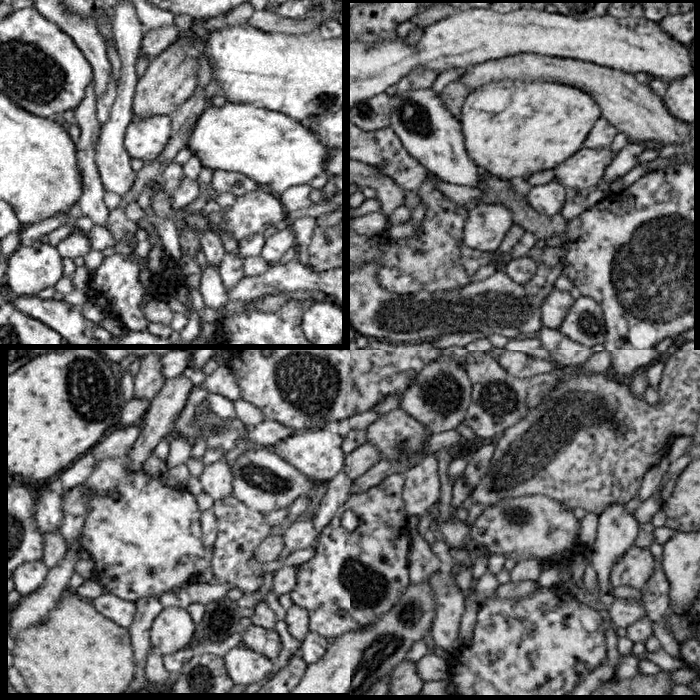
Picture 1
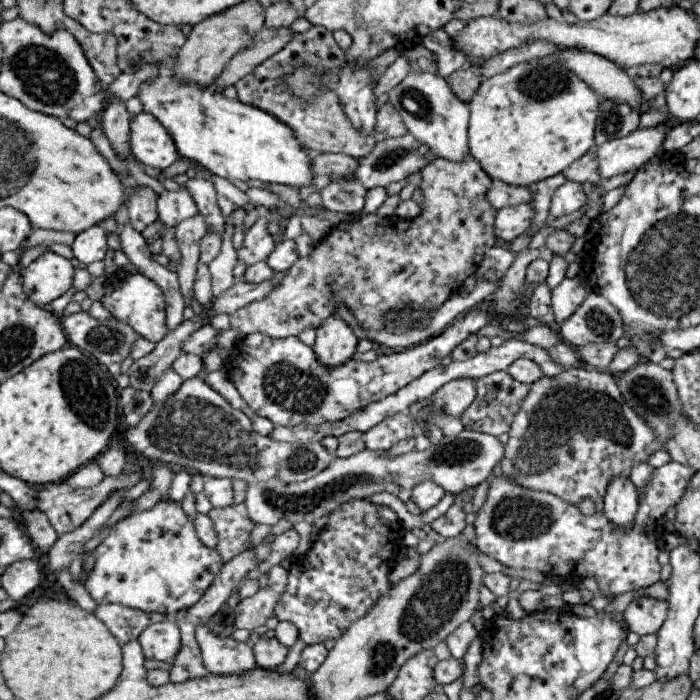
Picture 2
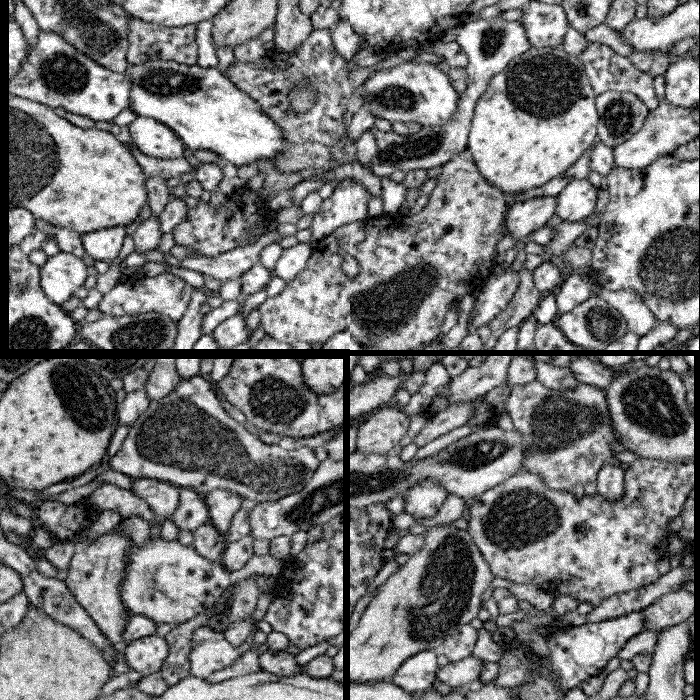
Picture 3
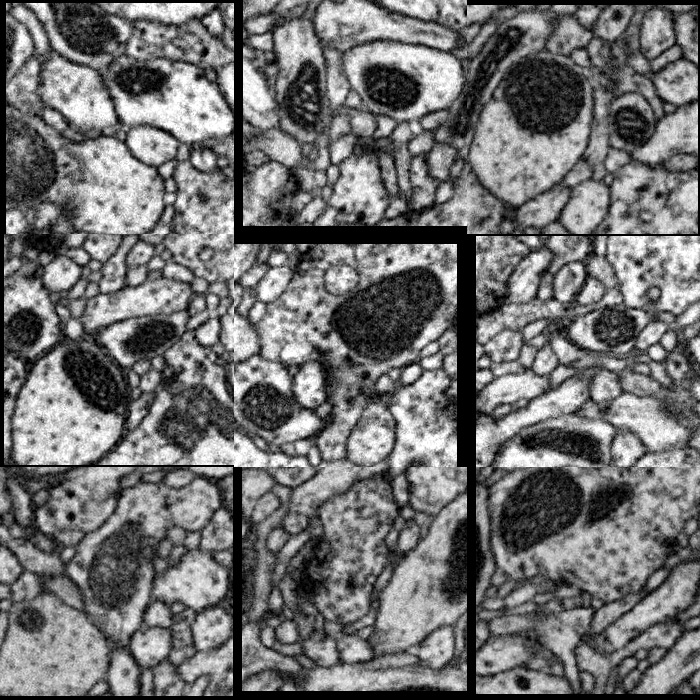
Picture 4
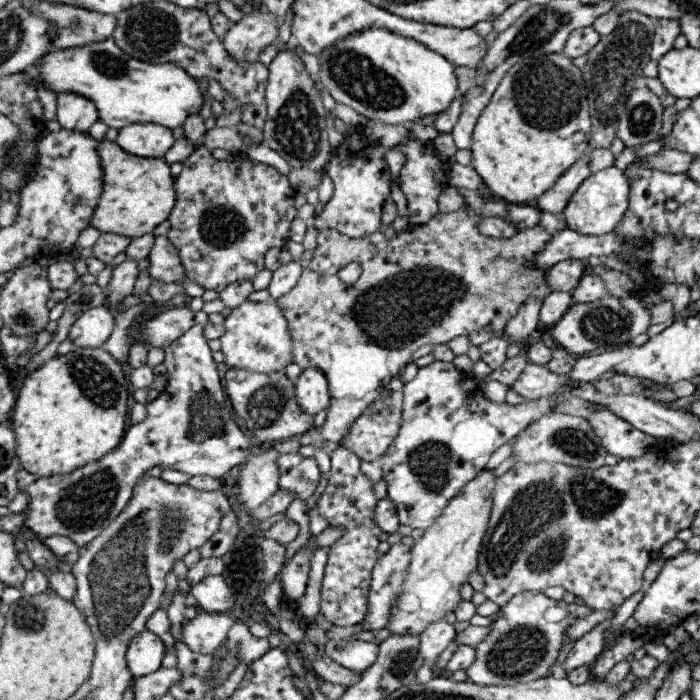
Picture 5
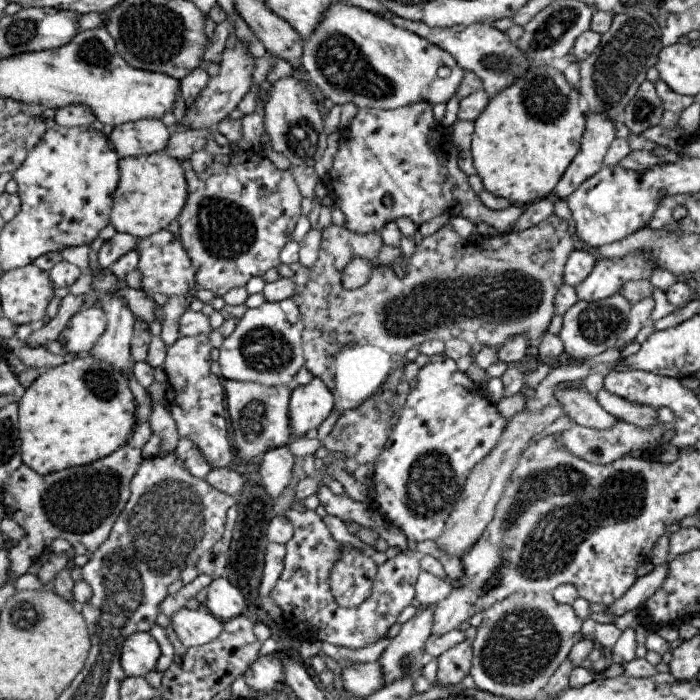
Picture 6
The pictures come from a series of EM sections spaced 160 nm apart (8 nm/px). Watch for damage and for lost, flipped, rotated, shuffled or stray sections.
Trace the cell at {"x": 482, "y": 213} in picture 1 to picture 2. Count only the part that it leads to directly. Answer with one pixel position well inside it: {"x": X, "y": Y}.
{"x": 511, "y": 222}

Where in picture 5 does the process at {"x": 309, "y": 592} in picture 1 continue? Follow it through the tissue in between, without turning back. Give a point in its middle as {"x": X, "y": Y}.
{"x": 349, "y": 502}

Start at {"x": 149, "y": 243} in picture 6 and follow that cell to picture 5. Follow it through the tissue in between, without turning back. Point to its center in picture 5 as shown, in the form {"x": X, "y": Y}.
{"x": 165, "y": 264}

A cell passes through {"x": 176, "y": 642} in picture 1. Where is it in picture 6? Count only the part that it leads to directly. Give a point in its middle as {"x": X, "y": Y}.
{"x": 141, "y": 655}

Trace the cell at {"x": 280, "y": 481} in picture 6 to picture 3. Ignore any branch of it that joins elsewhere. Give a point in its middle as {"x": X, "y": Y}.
{"x": 224, "y": 505}

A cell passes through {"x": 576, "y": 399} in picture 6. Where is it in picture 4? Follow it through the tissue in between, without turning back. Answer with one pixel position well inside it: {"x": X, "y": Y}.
{"x": 625, "y": 450}

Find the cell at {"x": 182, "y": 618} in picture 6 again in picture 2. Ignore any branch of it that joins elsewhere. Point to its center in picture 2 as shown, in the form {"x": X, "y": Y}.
{"x": 222, "y": 655}

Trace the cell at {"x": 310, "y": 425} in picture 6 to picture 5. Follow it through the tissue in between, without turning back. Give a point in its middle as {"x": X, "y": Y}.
{"x": 313, "y": 389}

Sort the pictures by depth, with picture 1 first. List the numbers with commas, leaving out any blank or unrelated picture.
1, 2, 3, 4, 5, 6

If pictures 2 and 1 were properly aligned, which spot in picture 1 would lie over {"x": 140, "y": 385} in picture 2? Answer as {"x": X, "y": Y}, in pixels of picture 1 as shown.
{"x": 147, "y": 377}

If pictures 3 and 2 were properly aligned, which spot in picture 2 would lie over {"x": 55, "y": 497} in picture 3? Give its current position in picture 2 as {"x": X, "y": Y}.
{"x": 63, "y": 488}

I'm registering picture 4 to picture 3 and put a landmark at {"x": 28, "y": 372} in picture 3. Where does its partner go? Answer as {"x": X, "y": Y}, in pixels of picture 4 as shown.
{"x": 39, "y": 361}

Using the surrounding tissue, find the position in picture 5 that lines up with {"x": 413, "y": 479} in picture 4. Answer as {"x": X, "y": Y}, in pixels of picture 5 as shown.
{"x": 405, "y": 488}

